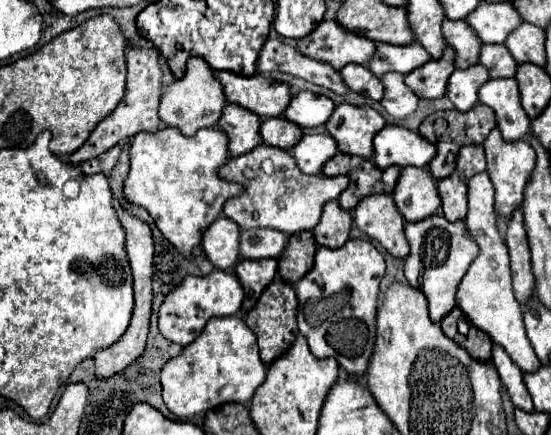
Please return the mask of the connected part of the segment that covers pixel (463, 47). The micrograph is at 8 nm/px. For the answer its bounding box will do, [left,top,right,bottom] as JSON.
[443,20,483,68]

